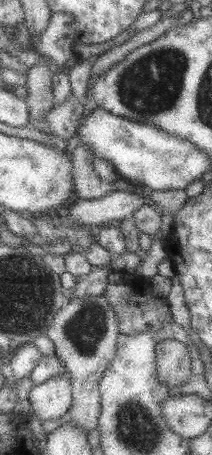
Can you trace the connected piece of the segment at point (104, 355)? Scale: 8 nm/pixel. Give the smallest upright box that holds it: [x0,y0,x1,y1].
[46,294,121,431]

